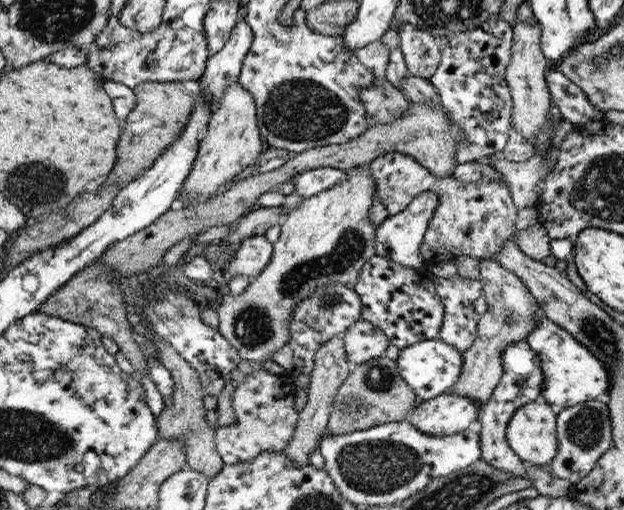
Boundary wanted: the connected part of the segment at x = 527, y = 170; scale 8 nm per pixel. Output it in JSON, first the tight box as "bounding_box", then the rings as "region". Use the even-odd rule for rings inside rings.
{"bounding_box":[481,121,575,211],"region":[[[559,121],[559,124],[555,127],[554,137],[552,137],[552,149],[550,149],[548,159],[544,159],[537,152],[524,163],[506,160],[501,154],[488,156],[488,159],[481,159],[482,162],[488,163],[489,166],[498,171],[504,179],[507,179],[509,192],[512,194],[512,200],[519,211],[536,206],[536,186],[558,162],[562,141],[575,126],[571,121]]]}

